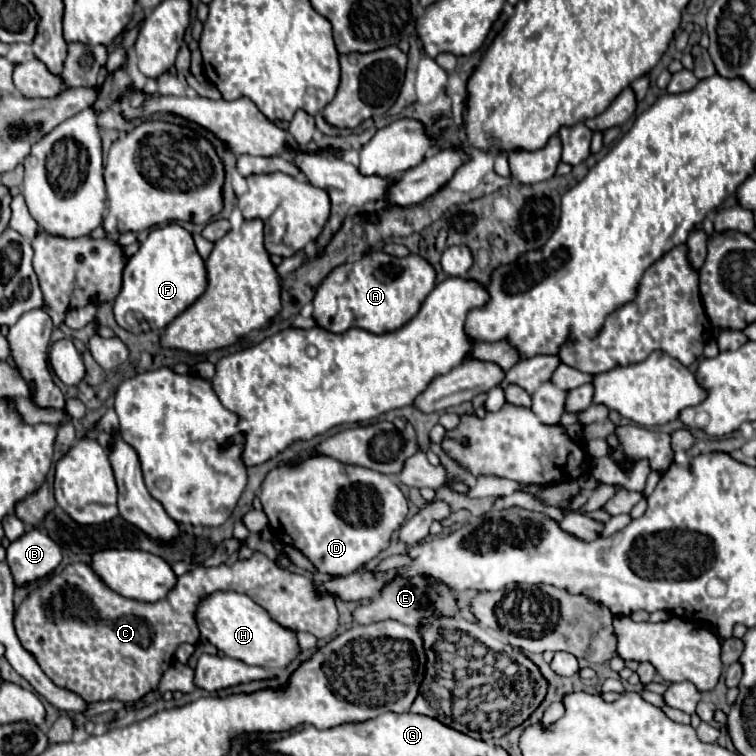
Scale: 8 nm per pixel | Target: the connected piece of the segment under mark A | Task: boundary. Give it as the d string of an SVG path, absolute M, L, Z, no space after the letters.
M372 251L358 261L342 263L336 269L330 271L330 275L320 283L314 295L314 321L318 327L330 331L330 333L344 333L350 327L360 327L370 333L388 333L396 331L402 325L406 325L422 307L426 295L436 285L436 271L434 267L420 255L410 253L406 257L394 257L384 251Z

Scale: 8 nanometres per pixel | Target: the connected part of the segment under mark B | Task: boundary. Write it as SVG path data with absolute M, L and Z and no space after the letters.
M40 529L24 533L20 539L12 541L6 551L6 561L12 569L16 585L24 585L48 575L62 561L60 547Z

